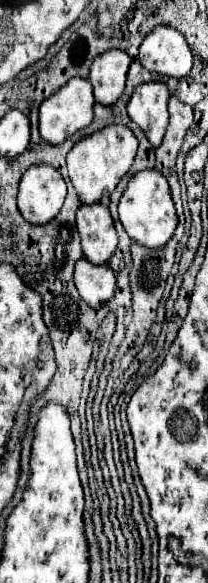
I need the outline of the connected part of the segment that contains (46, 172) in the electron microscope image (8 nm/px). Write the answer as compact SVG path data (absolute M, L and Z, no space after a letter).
M48 164L30 166L20 178L18 208L28 222L44 224L52 220L66 196L66 182L62 174Z

